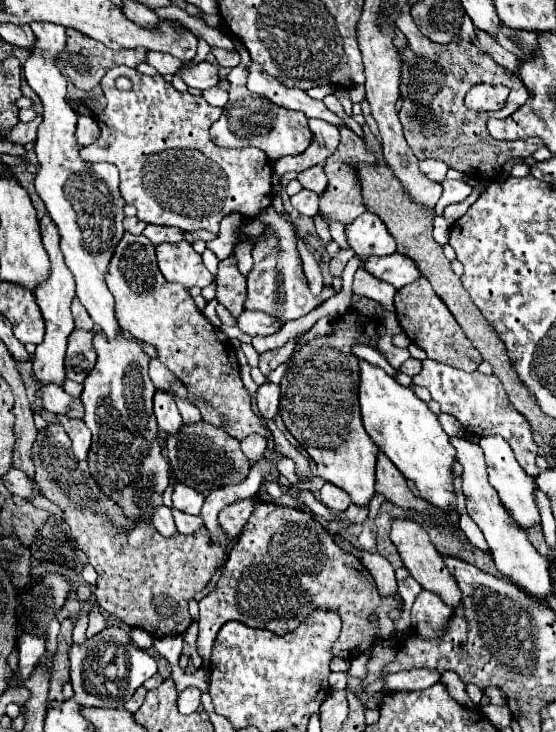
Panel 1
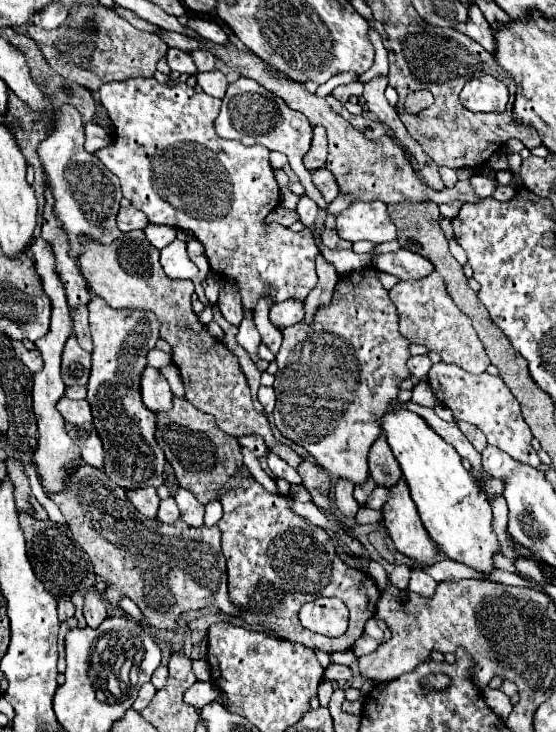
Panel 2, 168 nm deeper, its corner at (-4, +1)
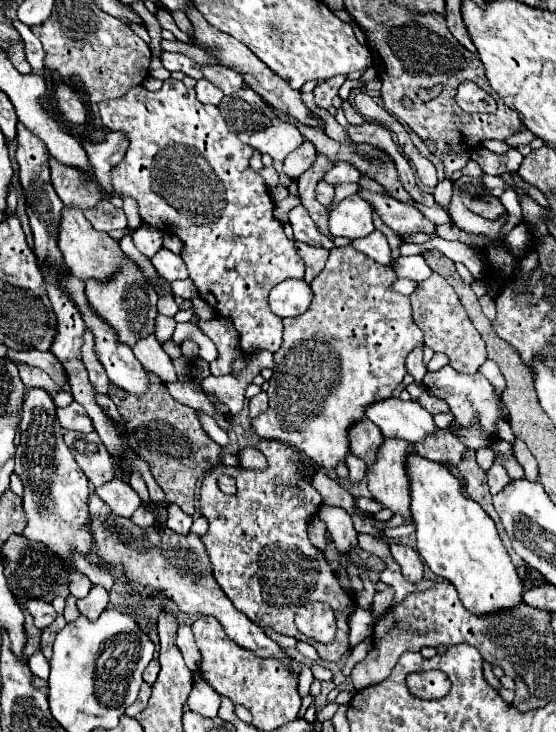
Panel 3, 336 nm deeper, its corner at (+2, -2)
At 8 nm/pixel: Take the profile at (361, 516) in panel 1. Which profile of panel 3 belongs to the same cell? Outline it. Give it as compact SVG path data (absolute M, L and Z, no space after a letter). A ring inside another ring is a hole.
M351 453L345 455L345 463L347 463L347 467L349 467L349 479L351 479L353 483L359 483L359 481L365 477L367 465L365 465L361 459L357 459L355 455L351 455Z

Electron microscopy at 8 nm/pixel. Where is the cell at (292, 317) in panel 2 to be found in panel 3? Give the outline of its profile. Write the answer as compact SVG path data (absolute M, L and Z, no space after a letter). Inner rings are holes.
M285 279L277 283L269 293L271 311L279 317L295 317L307 311L313 291L303 279Z

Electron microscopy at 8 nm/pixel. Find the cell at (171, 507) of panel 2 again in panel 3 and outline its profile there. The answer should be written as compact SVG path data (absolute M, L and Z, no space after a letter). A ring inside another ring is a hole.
M139 507L133 515L131 515L131 521L137 525L137 527L151 527L153 521L155 521L155 515L145 509L145 507Z

